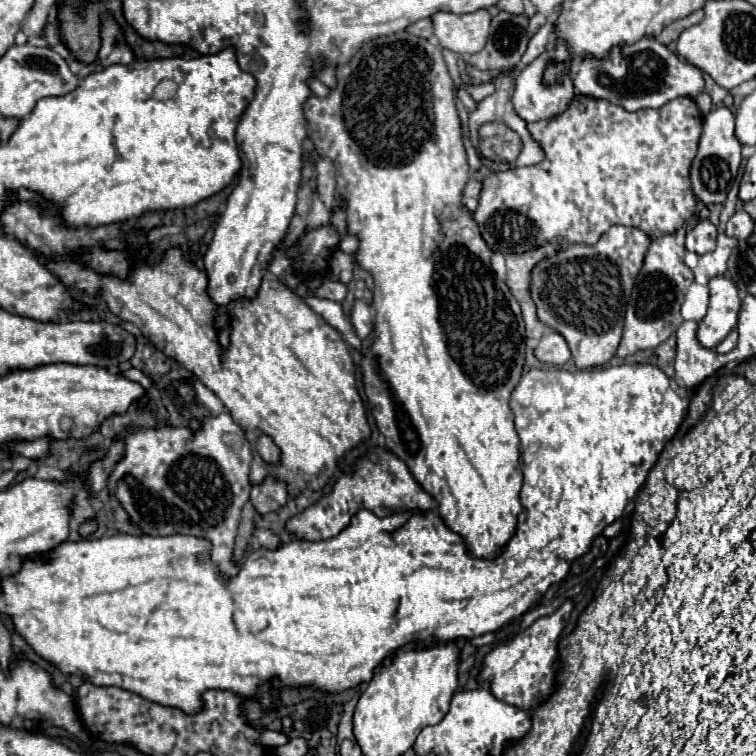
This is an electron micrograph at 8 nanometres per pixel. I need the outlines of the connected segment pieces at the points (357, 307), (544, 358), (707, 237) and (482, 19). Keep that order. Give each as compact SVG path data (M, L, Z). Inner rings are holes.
M354 299L350 309L350 323L360 339L368 337L372 331L372 311L364 299Z
M546 331L540 339L538 347L534 349L534 357L548 365L564 365L570 359L570 349L556 331Z
M708 219L700 221L686 235L685 247L687 251L698 253L698 255L714 251L714 247L716 247L716 227Z
M478 9L468 15L440 11L432 15L432 23L434 35L444 49L460 55L472 55L486 45L490 31L490 13L486 9Z

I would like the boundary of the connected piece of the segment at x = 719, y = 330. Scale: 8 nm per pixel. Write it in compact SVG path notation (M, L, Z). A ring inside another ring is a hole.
M714 277L708 283L710 305L706 317L698 323L696 339L702 347L714 349L736 327L740 297L736 285L728 277Z

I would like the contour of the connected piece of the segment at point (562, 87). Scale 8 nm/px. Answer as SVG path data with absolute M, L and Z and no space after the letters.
M558 41L554 47L550 47L546 53L542 53L532 65L528 65L520 77L516 79L516 89L514 89L514 97L512 97L512 103L514 103L514 109L520 117L524 117L524 121L532 123L532 121L540 121L540 119L550 119L550 117L556 117L560 113L564 113L570 105L570 101L574 99L574 89L572 89L572 79L568 73L562 73L558 77L558 83L552 85L552 87L546 87L542 85L542 73L548 65L548 61L568 61L570 59L570 53L564 45L564 41Z

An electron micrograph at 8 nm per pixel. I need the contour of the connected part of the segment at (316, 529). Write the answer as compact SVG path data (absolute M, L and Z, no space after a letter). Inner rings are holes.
M372 447L362 455L354 473L340 475L330 493L306 507L302 513L290 517L286 521L286 531L298 539L322 541L340 533L358 509L370 509L378 517L386 517L400 511L430 511L436 507L436 499L418 485L404 461L400 461L390 449Z

